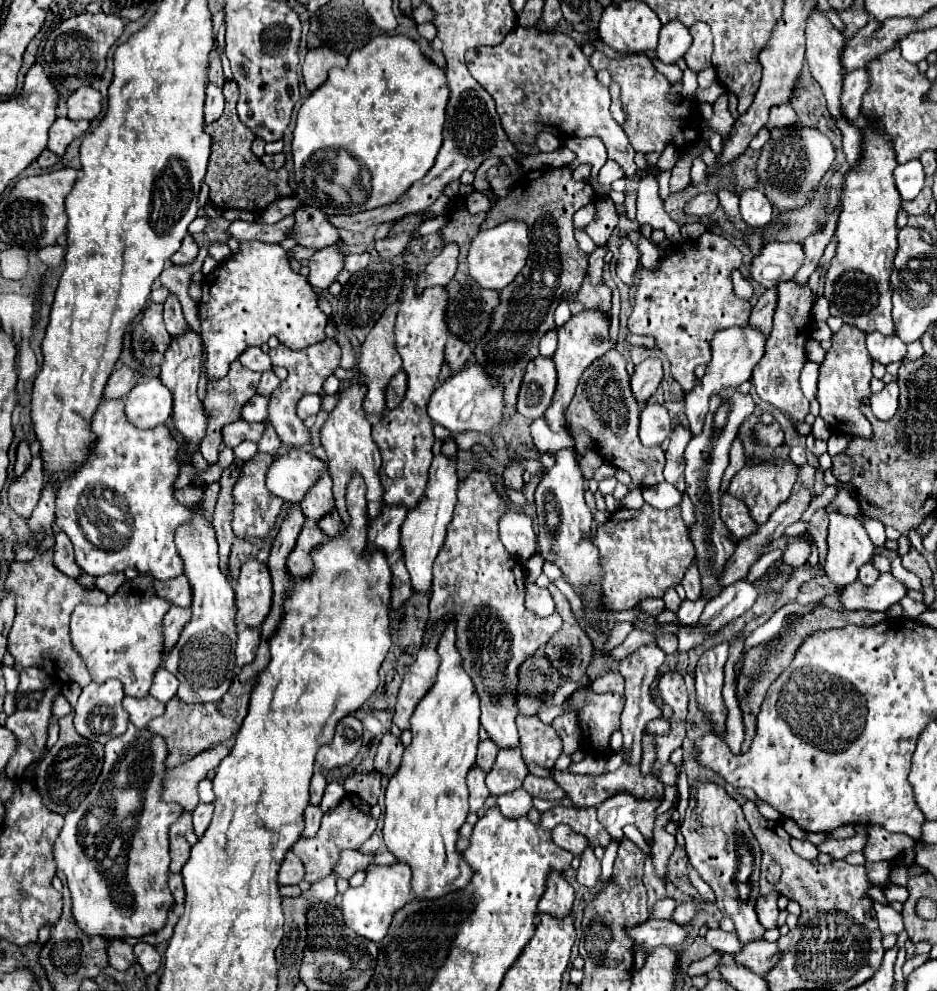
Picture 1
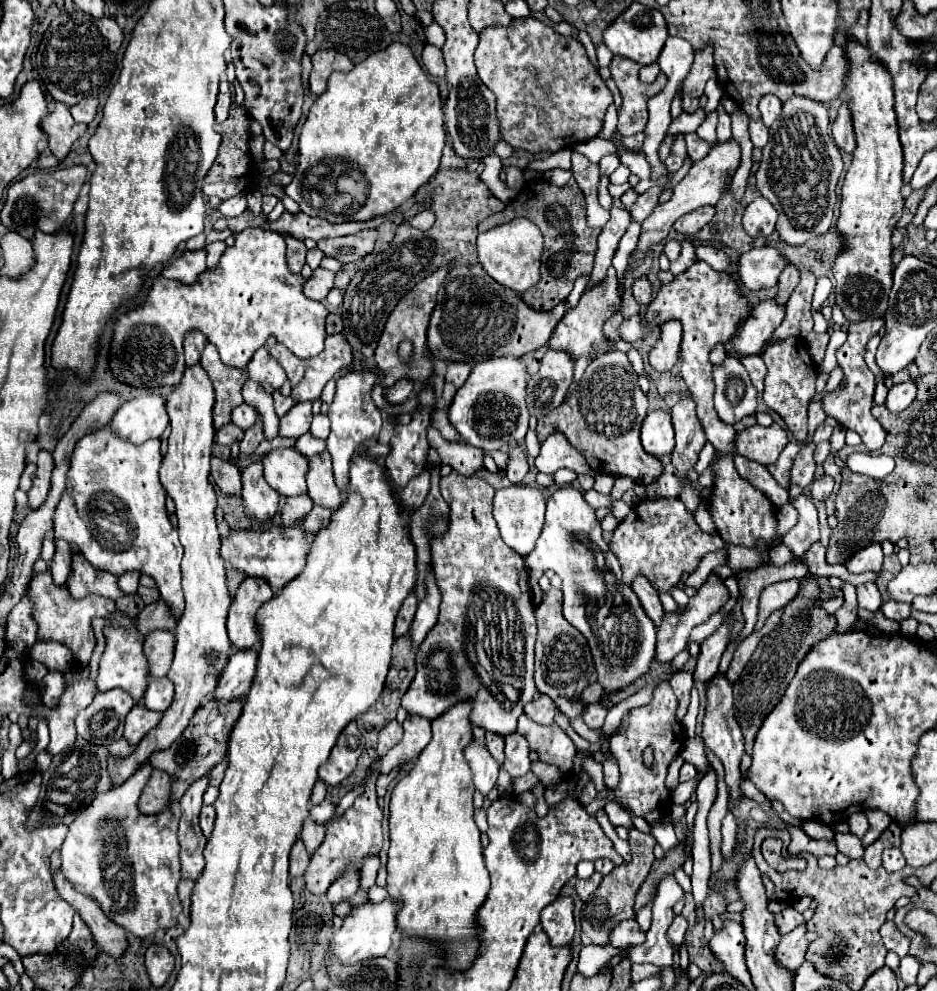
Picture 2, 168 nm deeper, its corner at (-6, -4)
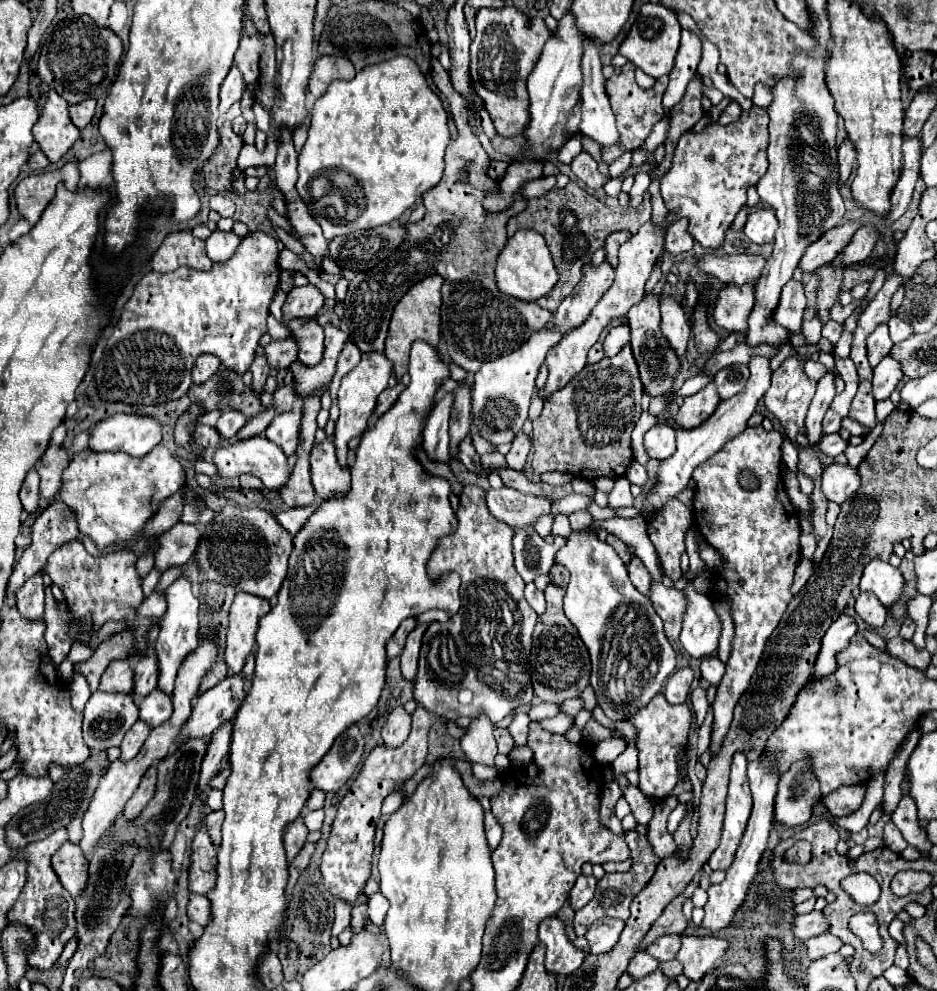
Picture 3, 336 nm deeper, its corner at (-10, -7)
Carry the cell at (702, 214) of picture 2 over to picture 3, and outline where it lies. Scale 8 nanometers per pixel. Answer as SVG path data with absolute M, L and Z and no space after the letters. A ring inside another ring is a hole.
M679 218L673 222L673 226L667 230L665 236L665 250L671 254L681 254L691 250L695 244L695 238L689 234L689 220Z

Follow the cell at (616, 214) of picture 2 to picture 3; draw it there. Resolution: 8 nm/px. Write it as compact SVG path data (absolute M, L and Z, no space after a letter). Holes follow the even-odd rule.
M621 230L621 232L617 232L617 234L611 234L607 240L605 240L605 260L611 264L611 266L615 266L617 264L617 250L619 250L619 246L623 244L623 242L627 242L631 238L631 234L627 232L627 230Z

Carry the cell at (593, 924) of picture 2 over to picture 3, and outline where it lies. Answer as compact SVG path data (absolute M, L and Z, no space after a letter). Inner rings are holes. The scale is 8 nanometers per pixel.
M625 832L625 842L631 850L631 858L633 858L633 866L629 872L621 874L621 872L615 872L615 874L605 874L599 882L597 882L597 892L595 892L595 898L581 910L575 912L575 932L577 936L585 936L587 930L591 928L591 924L595 920L599 920L601 916L615 916L615 918L621 918L621 920L627 920L629 918L629 904L631 900L645 888L645 884L651 880L651 876L655 874L655 860L659 860L659 856L651 850L651 844L649 840L639 834L639 832Z

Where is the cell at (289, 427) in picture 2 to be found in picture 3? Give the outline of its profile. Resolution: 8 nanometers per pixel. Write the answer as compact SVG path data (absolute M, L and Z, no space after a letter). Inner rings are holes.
M283 412L275 416L275 420L267 426L265 434L271 442L275 442L287 456L291 456L297 450L299 432L301 432L301 420L303 412Z

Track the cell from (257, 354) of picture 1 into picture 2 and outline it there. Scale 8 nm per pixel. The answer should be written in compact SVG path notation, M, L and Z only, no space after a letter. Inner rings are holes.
M265 347L255 351L253 359L247 365L247 373L257 383L263 383L263 381L271 383L273 389L279 389L287 379L283 367L269 355L269 351Z

